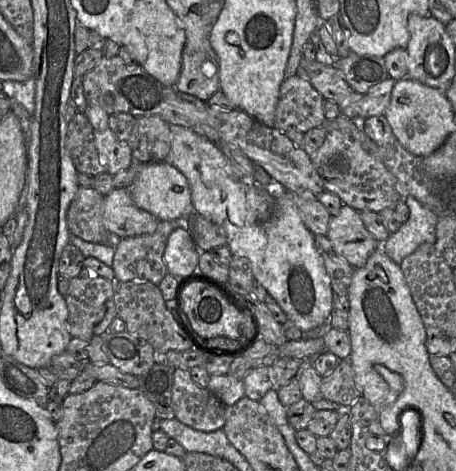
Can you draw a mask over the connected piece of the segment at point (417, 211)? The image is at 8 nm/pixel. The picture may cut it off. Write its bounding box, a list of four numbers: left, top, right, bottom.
[380,195,439,265]

